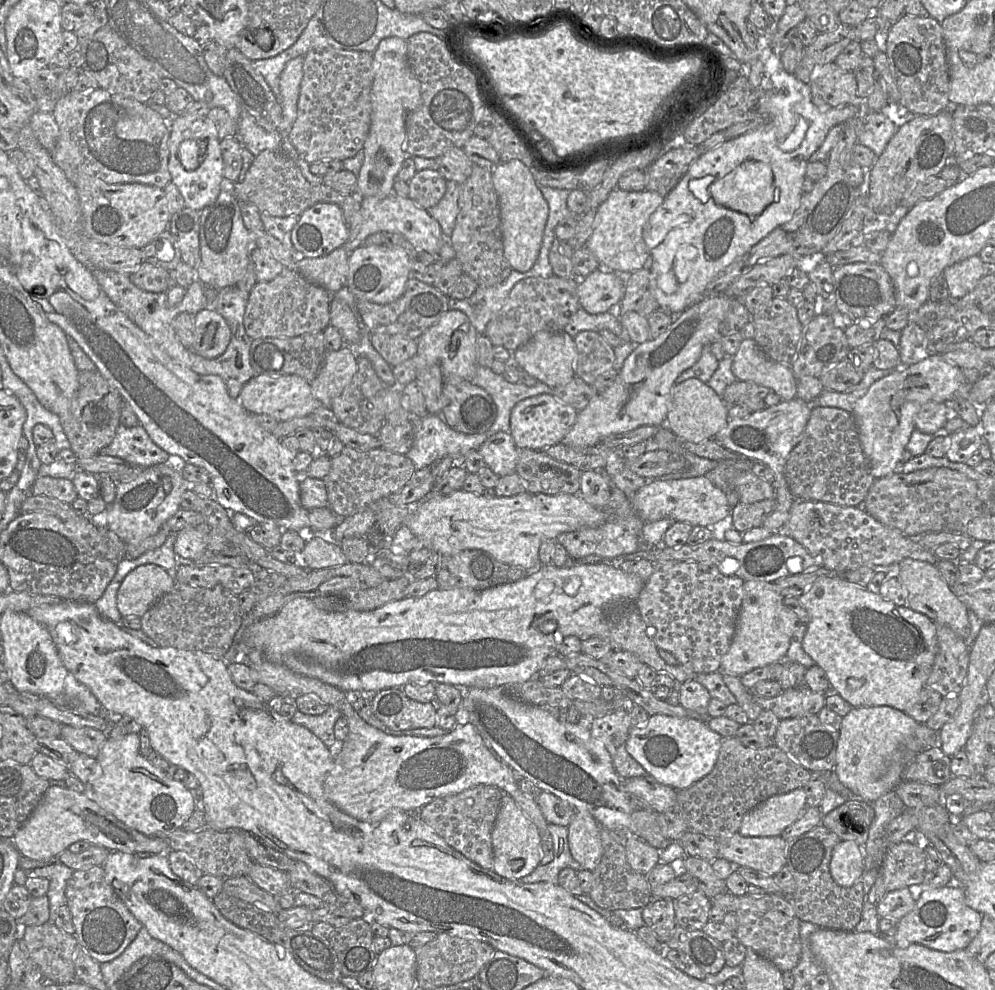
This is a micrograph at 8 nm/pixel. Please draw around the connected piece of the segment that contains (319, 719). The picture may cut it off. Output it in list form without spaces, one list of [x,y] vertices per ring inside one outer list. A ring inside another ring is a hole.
[[[329,707],[322,715],[308,715],[297,710],[292,721],[310,730],[327,747],[334,751],[334,755],[338,755],[343,742],[339,742],[335,738],[334,726],[341,716],[342,713],[334,707]]]

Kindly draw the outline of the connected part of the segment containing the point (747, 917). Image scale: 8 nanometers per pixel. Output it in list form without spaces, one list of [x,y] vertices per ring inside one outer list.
[[[784,895],[764,897],[739,896],[736,911],[738,926],[735,936],[746,947],[770,961],[781,972],[791,971],[801,957],[800,922],[796,911]]]

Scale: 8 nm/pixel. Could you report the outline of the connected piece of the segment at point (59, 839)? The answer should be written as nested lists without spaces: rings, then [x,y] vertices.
[[[50,785],[43,798],[26,822],[13,836],[13,844],[20,855],[31,860],[49,860],[77,841],[88,841],[109,851],[137,854],[148,853],[167,856],[171,851],[168,843],[161,838],[148,837],[127,827],[112,814],[102,809],[83,793],[67,787]]]

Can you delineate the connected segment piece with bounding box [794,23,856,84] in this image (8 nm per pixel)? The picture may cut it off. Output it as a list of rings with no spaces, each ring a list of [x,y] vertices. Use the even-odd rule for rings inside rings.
[[[840,23],[835,30],[819,33],[814,43],[805,47],[801,62],[794,75],[809,84],[815,67],[833,63],[843,49],[856,40],[856,27]]]

